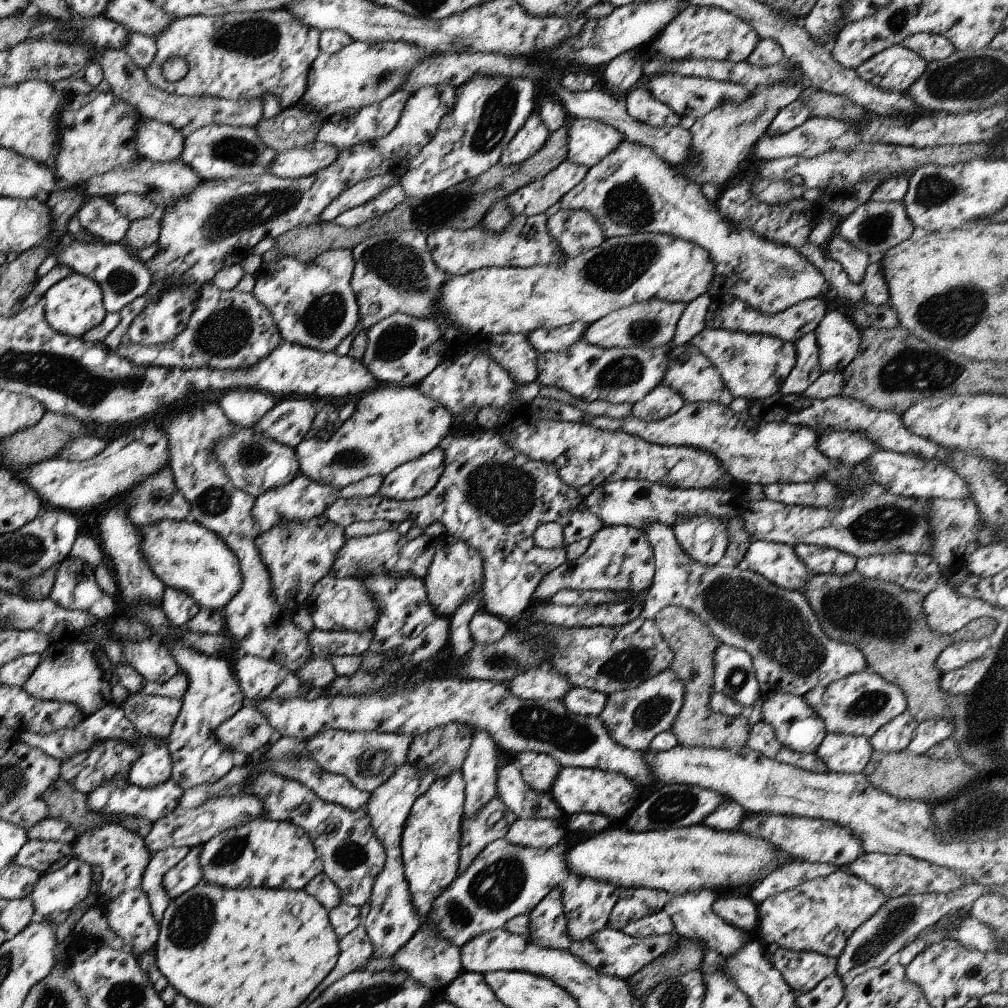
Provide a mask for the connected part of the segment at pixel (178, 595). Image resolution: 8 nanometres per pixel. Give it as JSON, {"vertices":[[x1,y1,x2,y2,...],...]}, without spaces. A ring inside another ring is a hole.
{"vertices":[[165,586,164,594,162,594,161,608,166,614,166,618,174,624,174,626,184,627,184,624,196,616,196,612,201,610,196,605,196,602,185,594,176,590,176,588,170,588]]}

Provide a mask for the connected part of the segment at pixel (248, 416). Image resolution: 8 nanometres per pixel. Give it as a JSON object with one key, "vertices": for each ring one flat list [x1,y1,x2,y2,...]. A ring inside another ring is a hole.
{"vertices":[[234,388,221,394,219,406,226,418,237,427,256,426,256,422,277,406,278,398,264,391]]}

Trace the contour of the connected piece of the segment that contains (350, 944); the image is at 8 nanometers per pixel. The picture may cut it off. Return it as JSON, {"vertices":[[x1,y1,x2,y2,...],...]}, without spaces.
{"vertices":[[363,925,358,926,350,934,346,934,344,938,340,939,338,946,341,952,336,965,332,968,330,975,320,982,320,988,315,989,308,996,307,1003,314,1002,336,980,340,980,352,972,362,971,362,968,368,964,368,960,374,954,370,938]]}

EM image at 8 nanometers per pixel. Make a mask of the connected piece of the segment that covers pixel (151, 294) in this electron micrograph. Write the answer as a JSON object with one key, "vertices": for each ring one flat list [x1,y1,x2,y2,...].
{"vertices":[[164,280,152,284,144,296,134,300,120,310,120,324,104,338,110,350,118,356,140,366,164,366,164,368,216,368,216,370,240,370,250,368,256,362,264,360,272,350,284,341,277,330,272,314,254,297,253,293,240,292,238,289,220,290,213,282,200,288,198,300,194,302,194,312,184,328,172,342,141,346,132,344,128,338,128,328,132,320,146,308,148,302,164,294,170,288,170,282]]}

